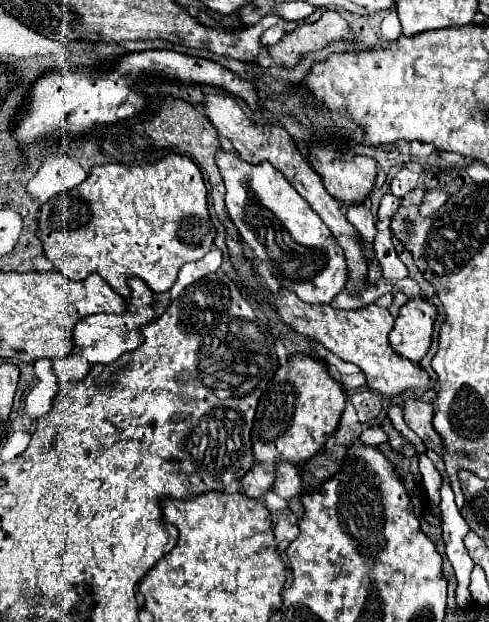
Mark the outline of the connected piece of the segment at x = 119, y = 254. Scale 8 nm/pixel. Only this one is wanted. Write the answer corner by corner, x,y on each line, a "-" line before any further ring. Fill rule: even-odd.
169,154
165,156
163,160
159,160
157,164
139,164
139,166
127,166
127,164
105,164
105,166
93,166
89,176
79,184
75,186
71,192
59,196
59,198
51,198
47,200
41,210
39,210
39,230
41,230
41,244
43,244
43,254
47,256
47,260
53,262
53,266
63,272
67,278
71,280
85,280
91,272
97,272
99,276
103,276
113,288
115,292
119,292
123,298
129,298
130,289
127,286
127,280
131,276
137,276
141,278
155,294
161,294
161,292
169,292
171,286
175,284
177,280
177,272
181,270
183,264
187,262
193,262
193,260
199,260
203,258
209,250
211,250
211,244
213,244
213,238
215,238
215,226
209,218
209,212
207,212
207,188
205,188
205,182
203,182
203,174
201,170
197,168
197,164
193,164
191,158
187,156
181,156
181,154

